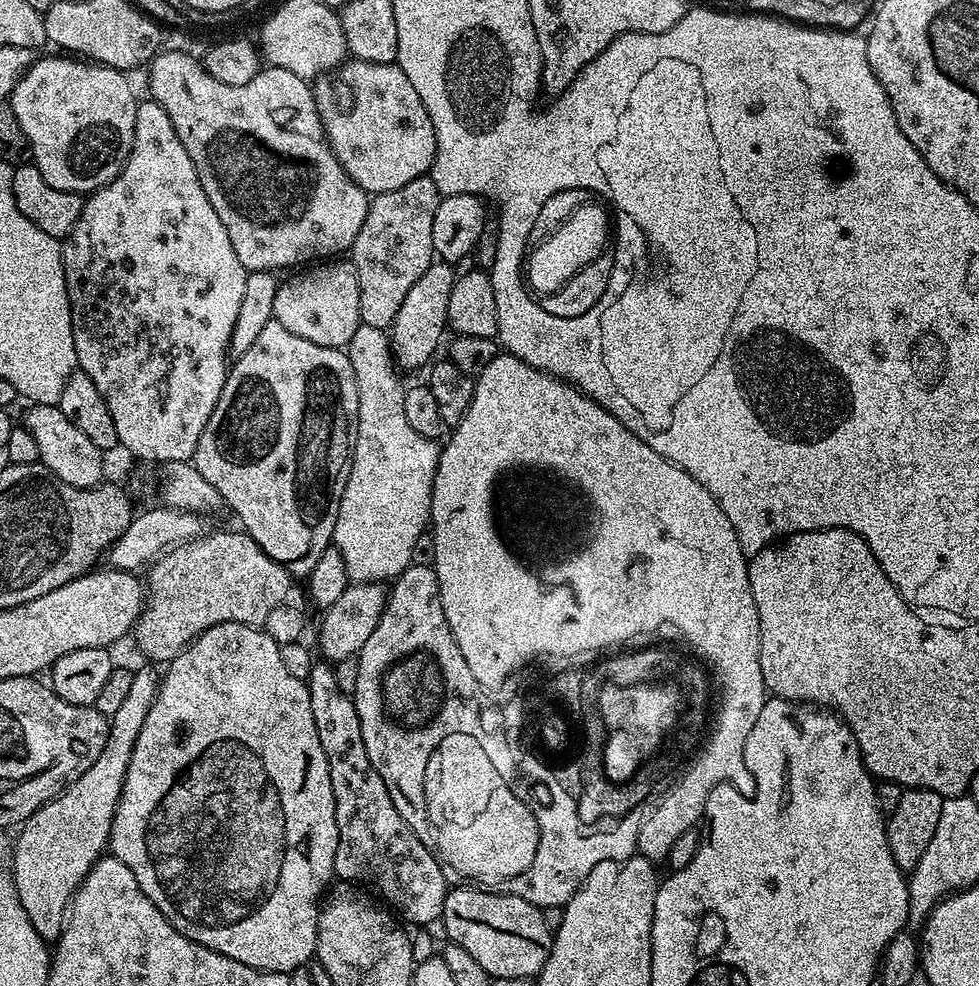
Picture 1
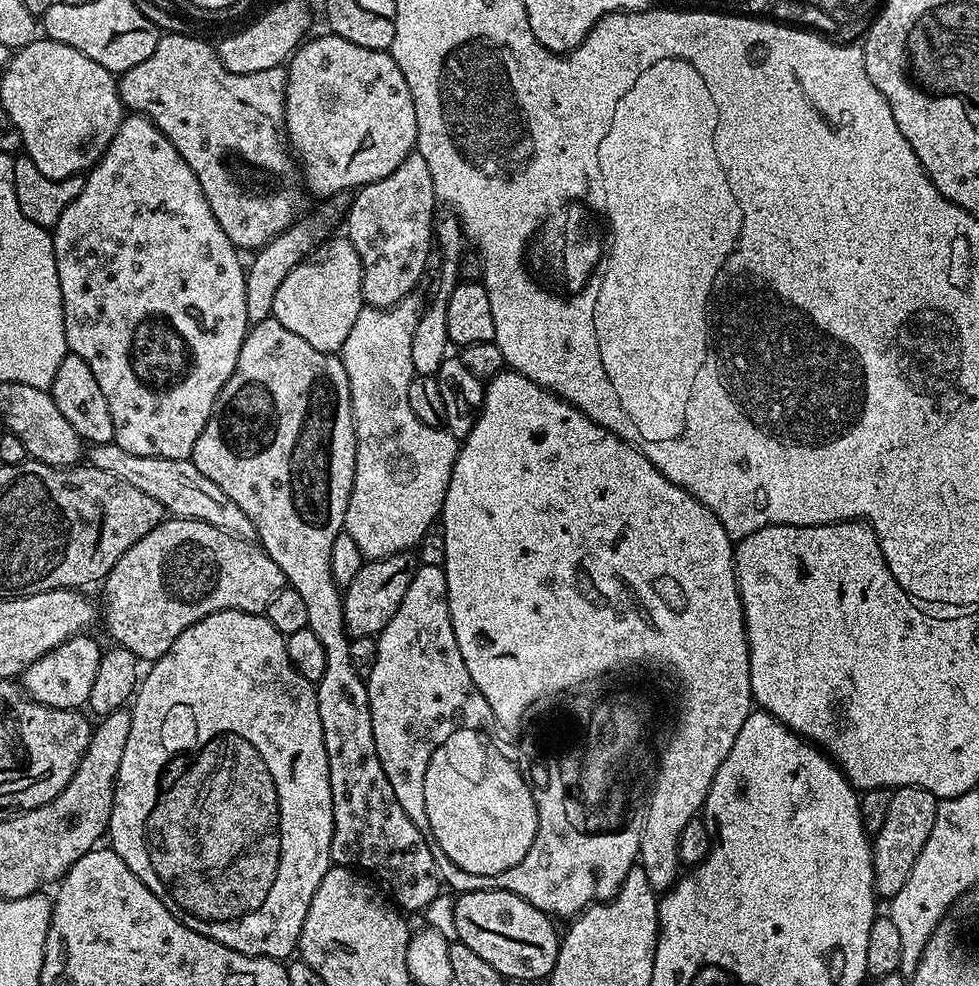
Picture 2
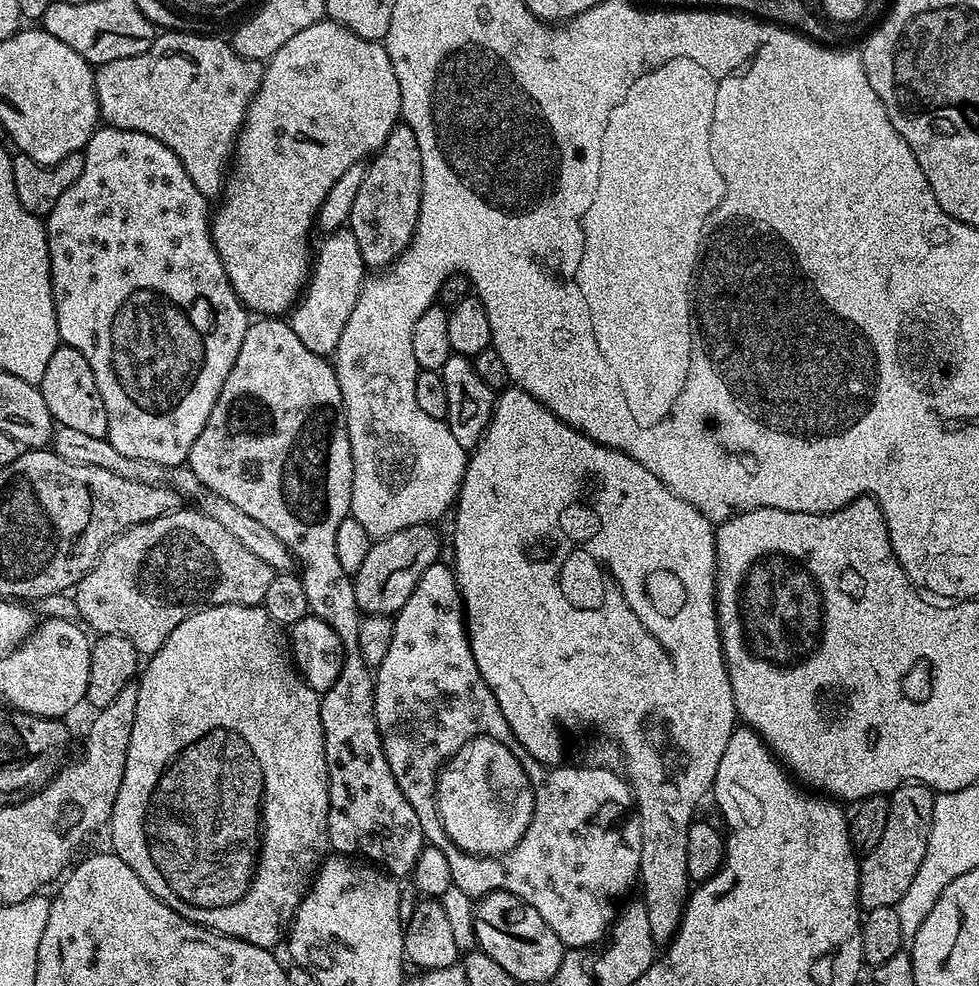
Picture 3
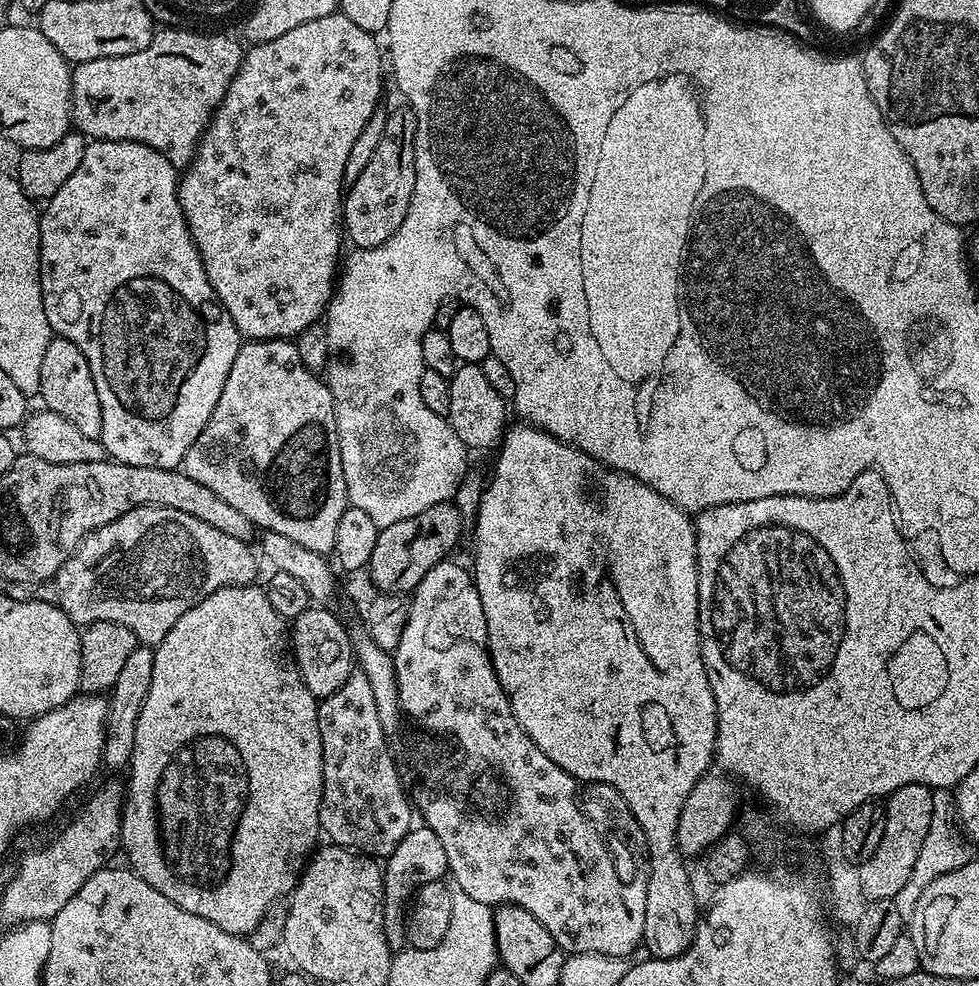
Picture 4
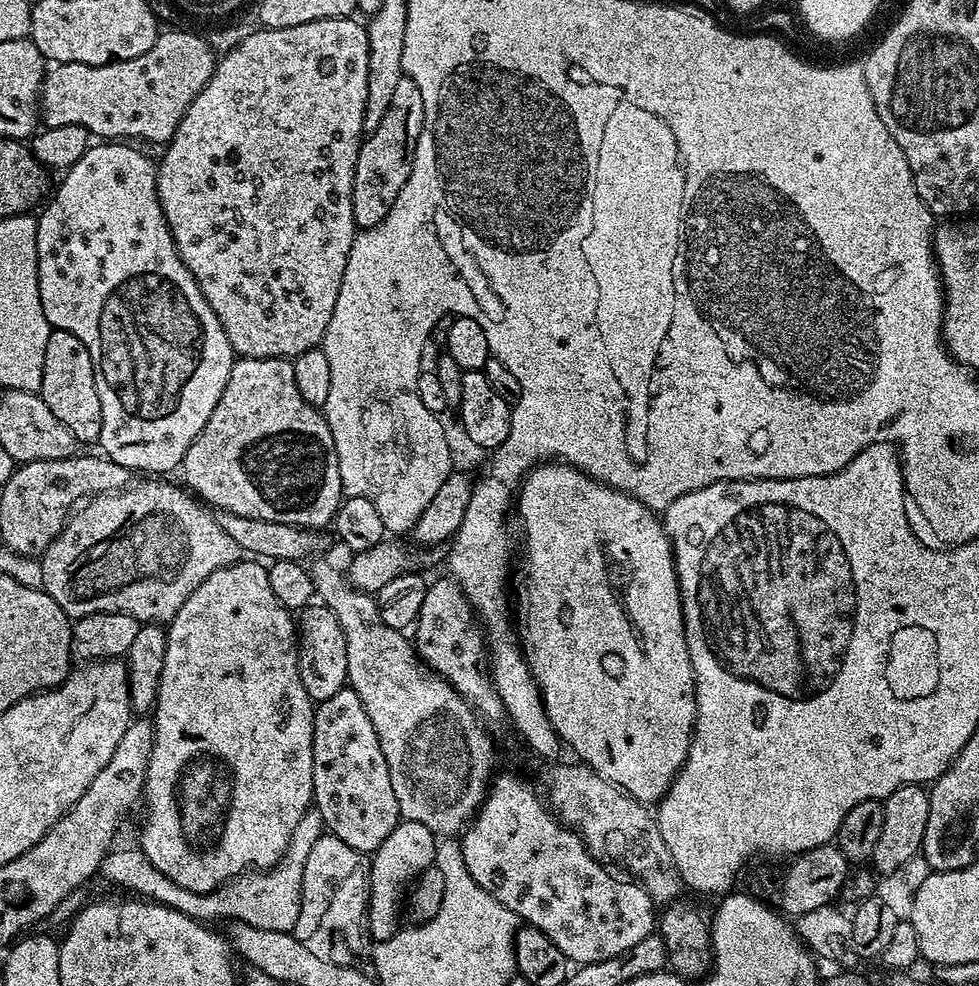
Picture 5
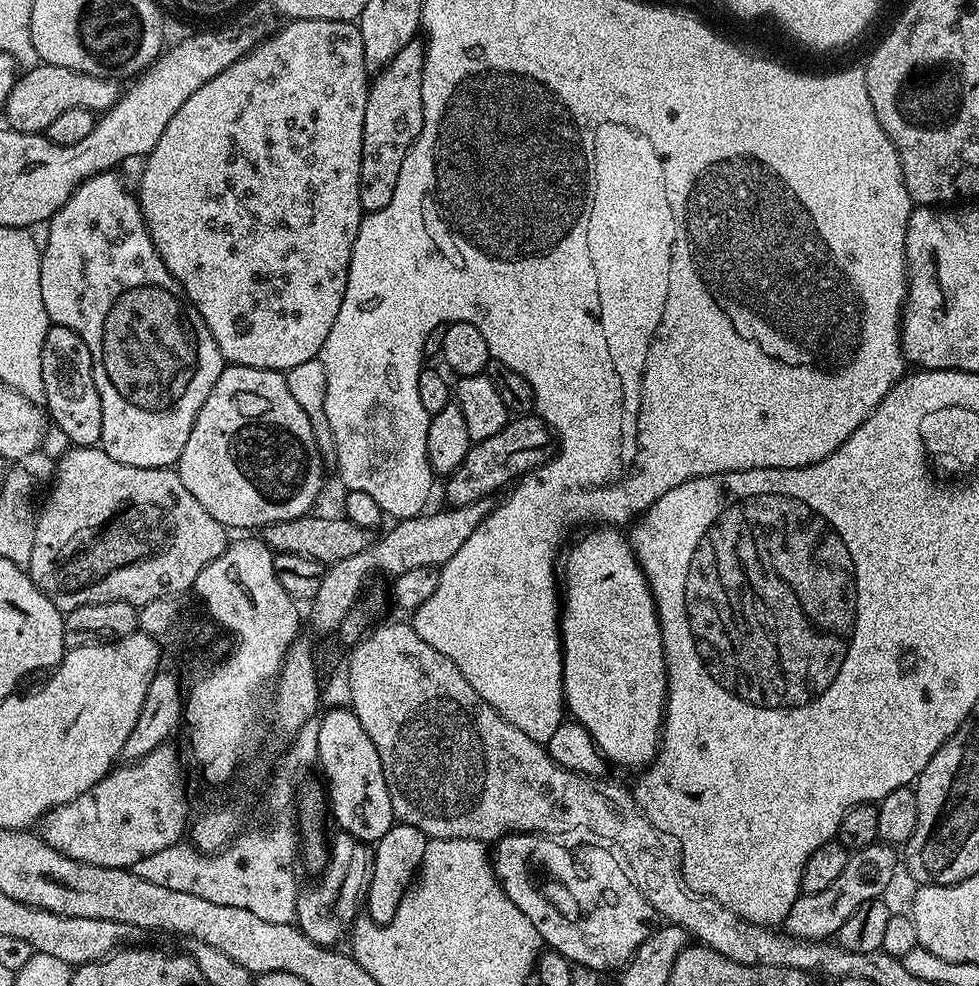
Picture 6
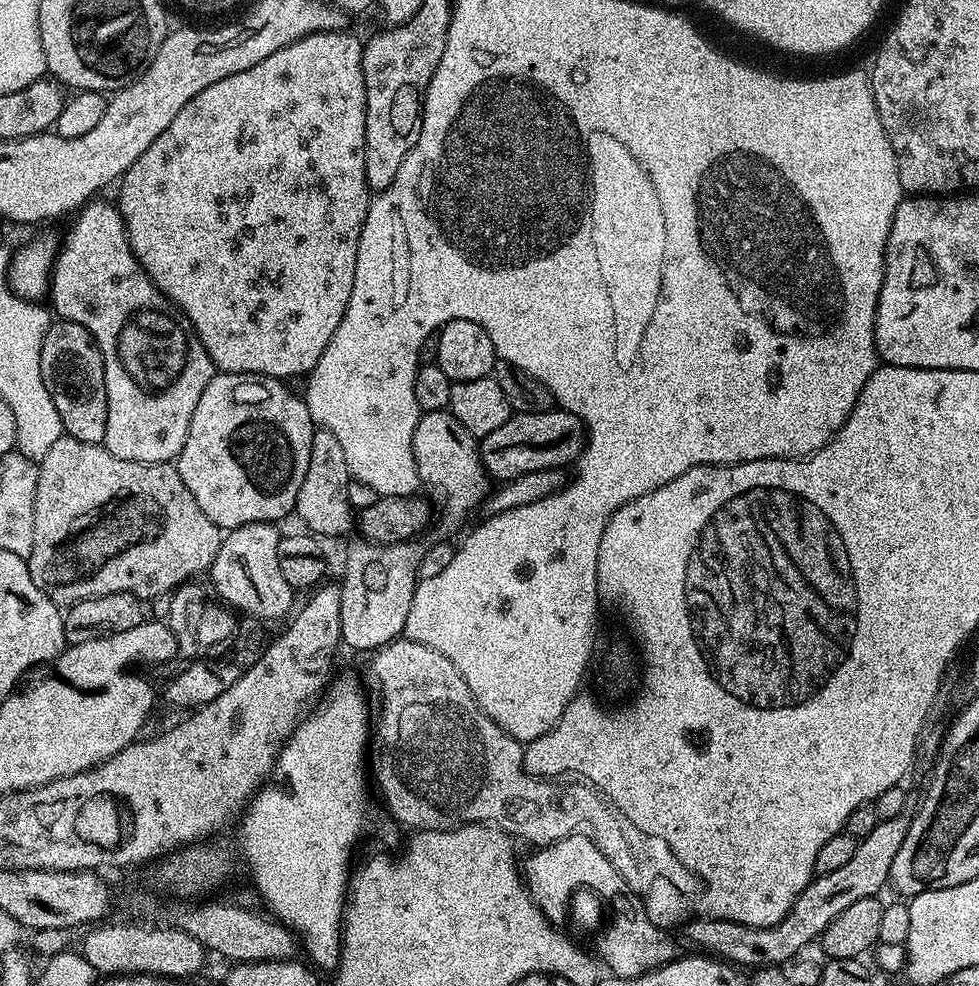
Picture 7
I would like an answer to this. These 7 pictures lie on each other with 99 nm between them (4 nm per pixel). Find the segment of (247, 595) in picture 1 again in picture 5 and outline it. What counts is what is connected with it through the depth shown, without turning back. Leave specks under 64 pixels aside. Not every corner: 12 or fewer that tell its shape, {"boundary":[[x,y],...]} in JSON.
{"boundary":[[164,478],[93,496],[39,557],[69,618],[171,622],[238,542]]}

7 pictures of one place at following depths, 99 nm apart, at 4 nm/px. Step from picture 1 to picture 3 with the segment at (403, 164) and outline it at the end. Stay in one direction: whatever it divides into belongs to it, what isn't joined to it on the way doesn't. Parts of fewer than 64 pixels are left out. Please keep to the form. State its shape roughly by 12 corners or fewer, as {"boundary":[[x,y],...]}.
{"boundary":[[325,18],[264,64],[210,216],[249,313],[308,283],[330,186],[400,119]]}

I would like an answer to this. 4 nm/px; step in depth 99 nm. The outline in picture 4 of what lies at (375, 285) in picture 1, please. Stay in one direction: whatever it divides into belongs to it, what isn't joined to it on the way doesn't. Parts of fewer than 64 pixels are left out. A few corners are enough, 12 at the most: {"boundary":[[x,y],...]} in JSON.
{"boundary":[[393,107],[378,150],[342,196],[356,248],[402,226],[414,194],[416,119]]}

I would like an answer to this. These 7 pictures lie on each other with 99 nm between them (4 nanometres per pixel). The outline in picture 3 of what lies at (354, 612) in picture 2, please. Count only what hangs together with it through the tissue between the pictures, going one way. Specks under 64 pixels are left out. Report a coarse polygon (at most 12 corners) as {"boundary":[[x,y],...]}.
{"boundary":[[431,523],[370,544],[352,582],[364,616],[395,617],[441,559]]}

